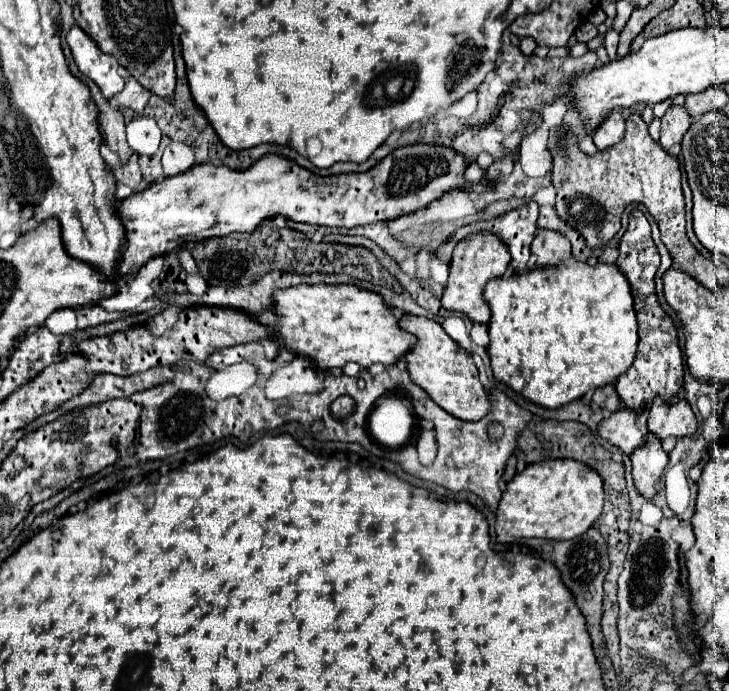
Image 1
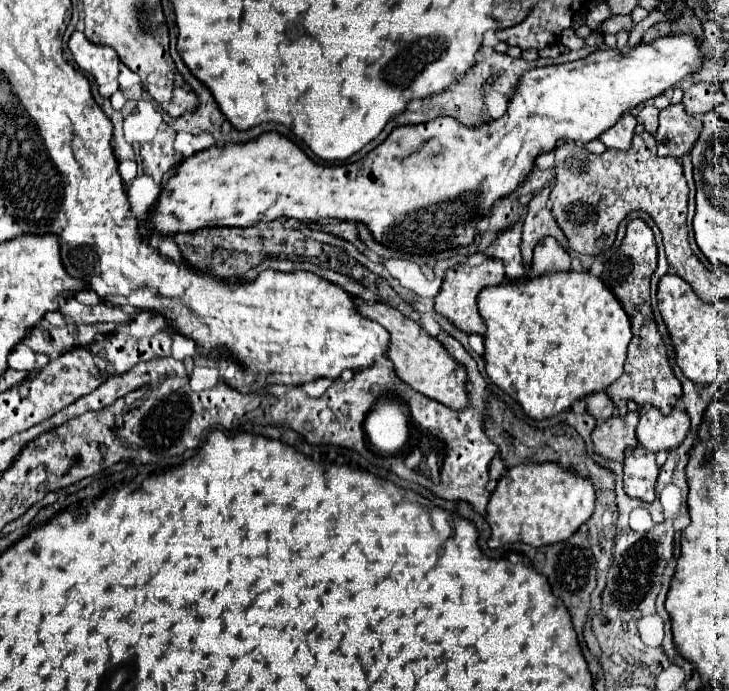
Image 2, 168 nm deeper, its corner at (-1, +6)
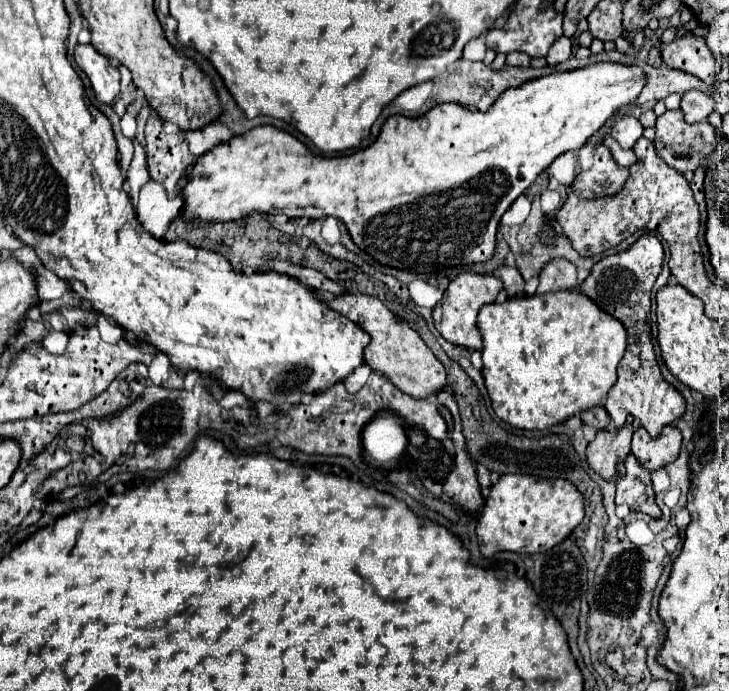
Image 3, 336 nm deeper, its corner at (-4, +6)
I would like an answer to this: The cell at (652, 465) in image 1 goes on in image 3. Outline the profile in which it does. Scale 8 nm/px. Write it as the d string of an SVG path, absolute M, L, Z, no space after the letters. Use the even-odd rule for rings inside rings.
M632 454L624 462L624 476L616 480L616 504L628 504L632 512L644 512L652 518L660 518L662 512L654 502L654 490L650 472L640 468Z

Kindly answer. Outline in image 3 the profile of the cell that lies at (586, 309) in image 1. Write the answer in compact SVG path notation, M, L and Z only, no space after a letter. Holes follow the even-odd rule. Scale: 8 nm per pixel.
M578 288L544 296L516 296L504 304L488 304L478 312L482 334L482 376L492 408L500 420L520 430L542 430L584 410L600 406L616 384L616 366L626 350L624 326L600 310Z

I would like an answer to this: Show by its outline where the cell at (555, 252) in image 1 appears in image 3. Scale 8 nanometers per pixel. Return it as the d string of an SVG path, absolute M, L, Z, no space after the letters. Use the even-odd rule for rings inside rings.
M556 258L540 272L540 284L536 294L548 294L548 292L560 292L560 290L572 290L576 288L576 266L568 260Z

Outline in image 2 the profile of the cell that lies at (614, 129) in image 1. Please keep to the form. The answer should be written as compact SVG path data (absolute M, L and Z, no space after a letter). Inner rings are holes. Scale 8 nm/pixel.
M625 112L615 126L611 126L607 132L603 132L599 136L599 140L607 146L607 148L617 148L617 150L629 150L631 148L631 136L633 130L637 126L635 116L631 116L629 112Z

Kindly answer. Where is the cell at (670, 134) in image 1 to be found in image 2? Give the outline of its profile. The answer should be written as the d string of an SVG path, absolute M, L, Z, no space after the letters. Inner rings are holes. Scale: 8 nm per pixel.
M671 104L659 114L659 130L655 134L659 156L681 158L699 138L701 122L689 116L683 104Z

